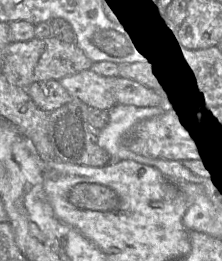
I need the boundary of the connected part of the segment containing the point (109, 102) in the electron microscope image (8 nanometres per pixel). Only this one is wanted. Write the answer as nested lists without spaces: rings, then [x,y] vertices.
[[[90,69],[65,76],[59,82],[72,99],[78,99],[89,107],[109,111],[117,104],[112,94],[111,77],[101,76]]]

